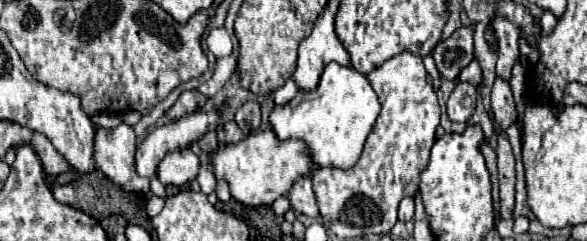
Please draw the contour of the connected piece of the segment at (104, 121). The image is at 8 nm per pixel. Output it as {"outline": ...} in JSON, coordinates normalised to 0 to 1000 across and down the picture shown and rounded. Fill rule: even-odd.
{"outline":[[[164,469],[153,490],[160,519],[167,519],[175,531],[191,535],[208,510],[206,490],[198,473],[170,473]]]}

